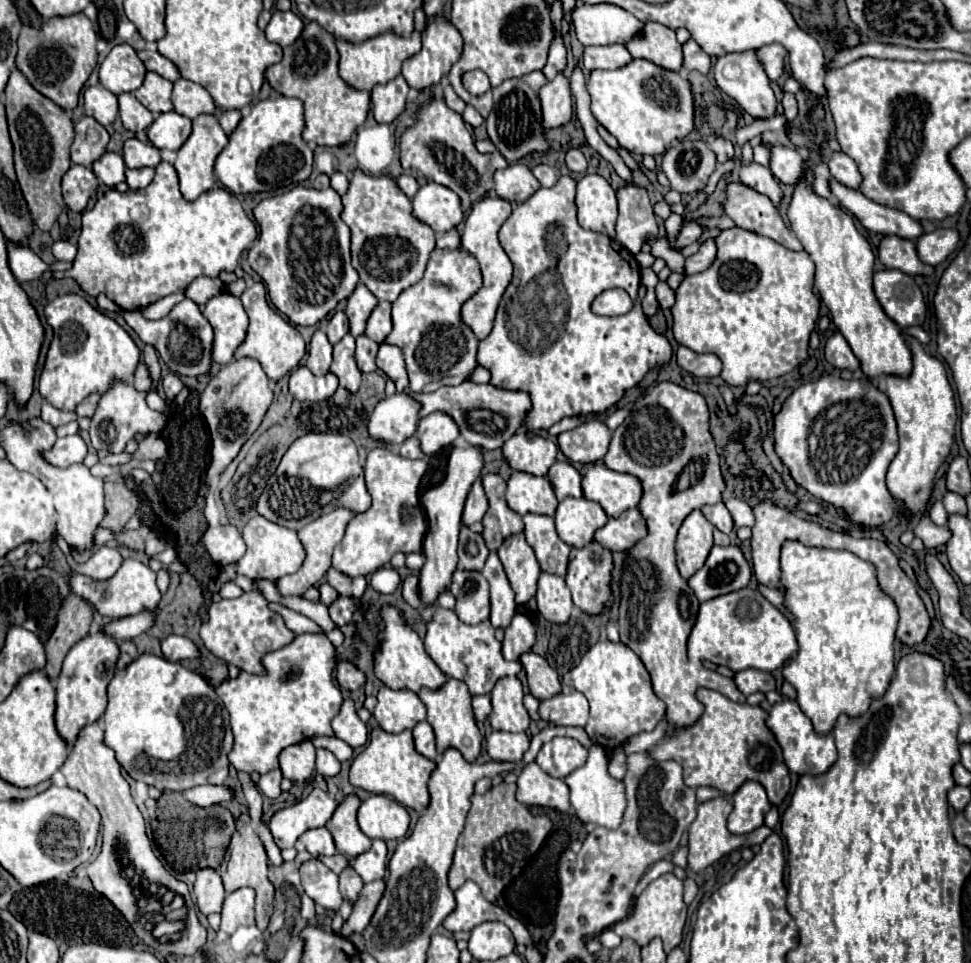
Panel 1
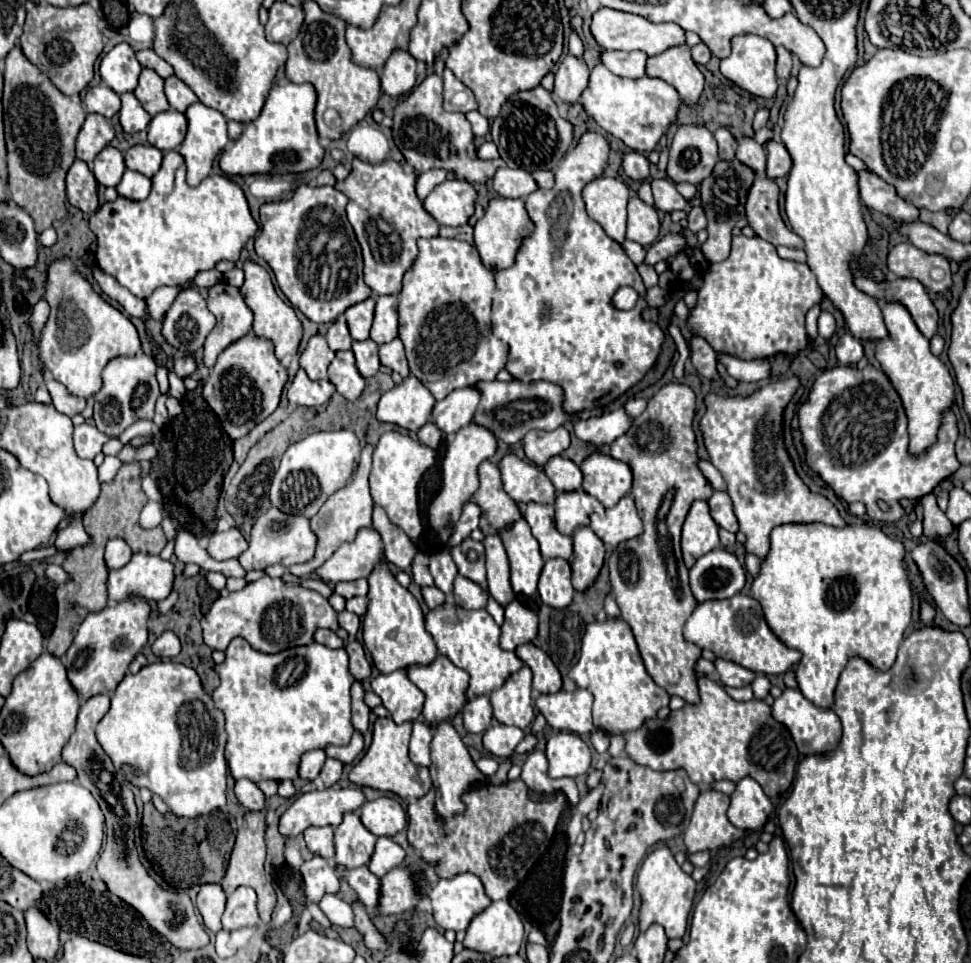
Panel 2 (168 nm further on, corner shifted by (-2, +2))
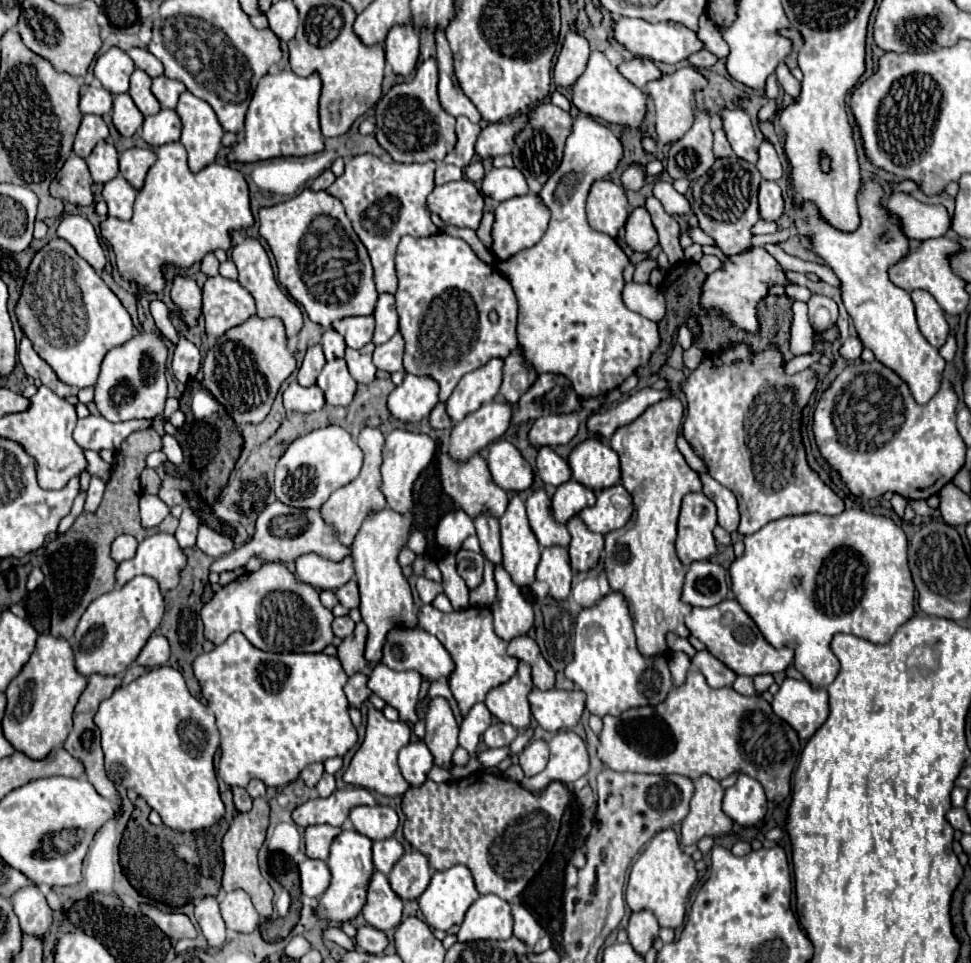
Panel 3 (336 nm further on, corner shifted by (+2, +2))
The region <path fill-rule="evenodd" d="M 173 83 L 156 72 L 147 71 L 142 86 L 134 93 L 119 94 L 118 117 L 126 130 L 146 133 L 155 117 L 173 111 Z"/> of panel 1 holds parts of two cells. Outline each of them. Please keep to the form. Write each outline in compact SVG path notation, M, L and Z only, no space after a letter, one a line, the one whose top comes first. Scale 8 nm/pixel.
M147 71L142 86L134 91L133 95L154 114L154 117L157 117L162 113L173 111L172 90L172 82L156 72Z
M133 93L119 94L119 113L118 117L126 130L140 135L146 133L150 124L155 119L154 114L144 105L140 104Z

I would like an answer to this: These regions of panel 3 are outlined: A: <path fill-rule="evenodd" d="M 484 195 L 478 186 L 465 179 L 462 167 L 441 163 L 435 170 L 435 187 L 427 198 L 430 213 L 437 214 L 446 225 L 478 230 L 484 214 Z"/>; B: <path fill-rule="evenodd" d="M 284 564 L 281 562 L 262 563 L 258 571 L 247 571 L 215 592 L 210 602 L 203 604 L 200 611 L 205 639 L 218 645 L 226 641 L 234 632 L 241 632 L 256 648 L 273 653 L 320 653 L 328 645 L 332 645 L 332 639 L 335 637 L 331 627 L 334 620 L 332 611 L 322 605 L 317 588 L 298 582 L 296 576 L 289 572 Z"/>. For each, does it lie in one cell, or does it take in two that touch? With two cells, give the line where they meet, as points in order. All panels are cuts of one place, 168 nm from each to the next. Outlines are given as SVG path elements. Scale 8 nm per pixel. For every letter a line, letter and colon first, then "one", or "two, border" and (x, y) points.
A: two, border (464, 179), (446, 181), (435, 185)
B: one

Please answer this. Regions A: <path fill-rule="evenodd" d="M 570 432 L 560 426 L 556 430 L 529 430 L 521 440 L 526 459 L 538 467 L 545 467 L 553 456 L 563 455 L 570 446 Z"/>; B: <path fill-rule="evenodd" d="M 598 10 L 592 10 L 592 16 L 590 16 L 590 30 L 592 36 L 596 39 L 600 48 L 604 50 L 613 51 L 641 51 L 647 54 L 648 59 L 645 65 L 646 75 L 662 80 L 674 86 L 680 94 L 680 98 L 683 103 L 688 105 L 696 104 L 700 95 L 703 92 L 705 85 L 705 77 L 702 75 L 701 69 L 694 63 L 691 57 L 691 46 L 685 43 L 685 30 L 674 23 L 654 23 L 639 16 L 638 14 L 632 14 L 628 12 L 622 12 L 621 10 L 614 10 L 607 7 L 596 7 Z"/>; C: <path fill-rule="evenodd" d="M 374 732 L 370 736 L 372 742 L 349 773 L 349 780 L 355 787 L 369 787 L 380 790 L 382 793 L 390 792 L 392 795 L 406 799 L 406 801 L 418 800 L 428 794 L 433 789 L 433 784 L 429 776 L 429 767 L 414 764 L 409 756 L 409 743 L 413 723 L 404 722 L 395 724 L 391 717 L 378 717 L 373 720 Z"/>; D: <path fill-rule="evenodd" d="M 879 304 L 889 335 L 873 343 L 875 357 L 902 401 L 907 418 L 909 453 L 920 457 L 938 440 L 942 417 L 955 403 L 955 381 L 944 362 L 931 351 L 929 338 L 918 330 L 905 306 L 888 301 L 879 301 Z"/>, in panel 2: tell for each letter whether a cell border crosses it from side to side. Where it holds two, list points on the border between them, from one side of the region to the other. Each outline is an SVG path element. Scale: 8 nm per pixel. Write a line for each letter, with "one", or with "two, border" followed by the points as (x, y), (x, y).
A: one
B: two, border (684, 43), (669, 46), (659, 53), (648, 56)
C: one
D: one

